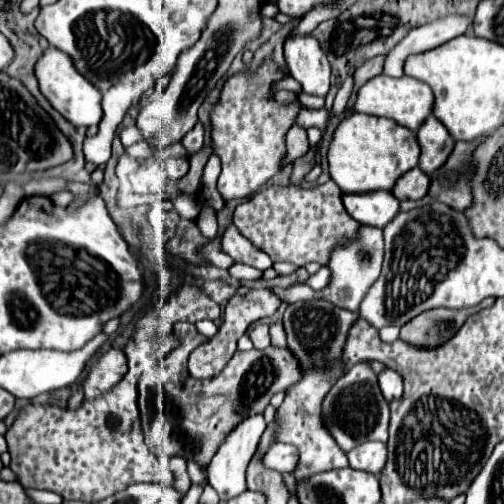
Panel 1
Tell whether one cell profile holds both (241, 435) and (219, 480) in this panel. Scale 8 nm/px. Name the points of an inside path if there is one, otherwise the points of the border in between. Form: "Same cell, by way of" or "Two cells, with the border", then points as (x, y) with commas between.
Same cell, by way of (222, 466)

